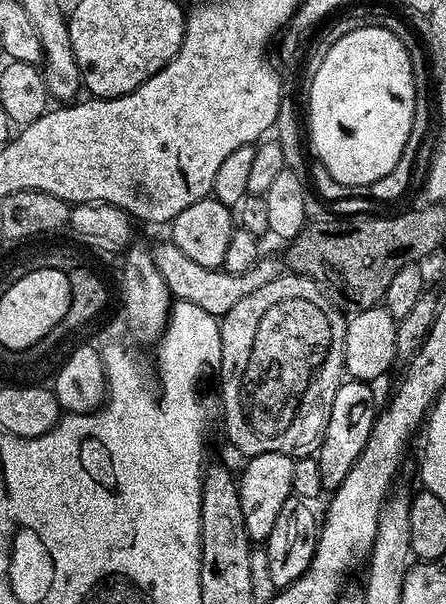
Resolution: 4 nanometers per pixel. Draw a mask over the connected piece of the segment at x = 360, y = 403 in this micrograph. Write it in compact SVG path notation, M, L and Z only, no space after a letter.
M347 379L340 386L340 390L336 390L336 402L332 402L328 430L324 434L324 442L316 453L323 489L333 490L340 486L340 482L344 482L348 470L352 470L356 458L368 442L376 419L374 392L370 388L373 387L367 381Z

